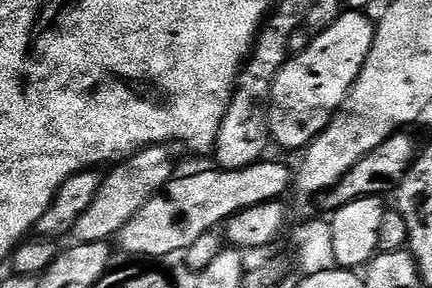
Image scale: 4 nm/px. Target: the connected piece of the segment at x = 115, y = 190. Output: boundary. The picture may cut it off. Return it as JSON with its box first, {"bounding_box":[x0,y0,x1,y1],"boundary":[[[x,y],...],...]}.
{"bounding_box":[71,144,174,244],"boundary":[[[153,144],[150,148],[142,148],[139,152],[134,152],[132,156],[125,157],[116,166],[110,167],[101,177],[99,194],[91,206],[87,206],[87,211],[83,213],[83,218],[75,222],[75,230],[71,233],[72,239],[78,244],[104,244],[112,241],[159,194],[168,186],[170,180],[174,179],[173,172],[173,151],[172,147],[163,144]]]}

